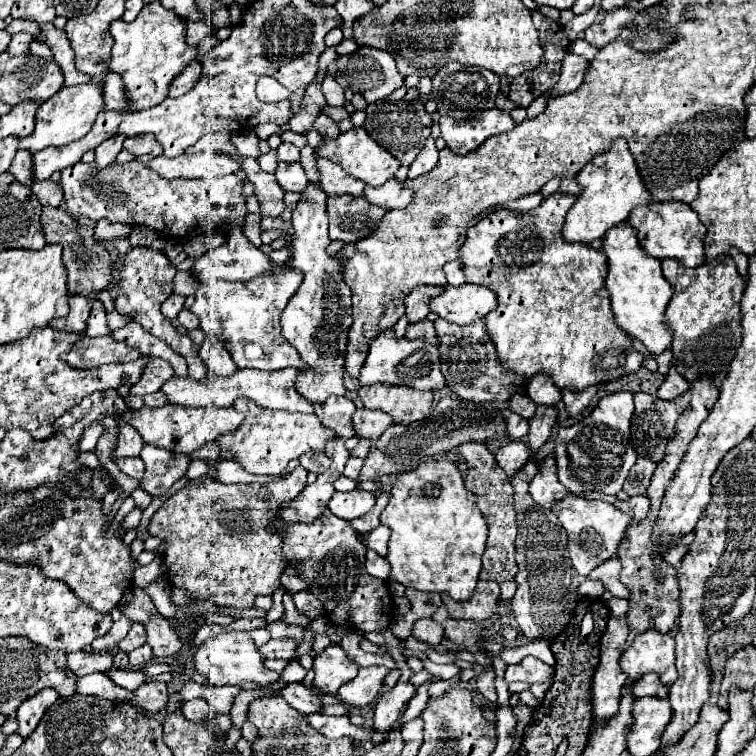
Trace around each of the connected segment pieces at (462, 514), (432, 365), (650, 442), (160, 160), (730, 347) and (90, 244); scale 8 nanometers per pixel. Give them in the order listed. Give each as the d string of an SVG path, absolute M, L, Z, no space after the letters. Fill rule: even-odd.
M435 456L411 472L397 474L381 524L391 528L387 554L391 580L425 592L447 592L457 602L471 598L489 528L453 460Z
M381 332L369 346L369 356L361 368L359 384L407 384L419 390L441 390L445 388L445 376L441 372L441 358L437 346L425 340L395 338L395 332Z
M689 390L685 394L673 398L673 400L659 400L659 398L649 396L645 392L635 392L633 394L635 412L633 412L633 418L631 418L631 442L633 442L633 448L637 450L639 456L649 458L653 462L659 462L665 456L667 440L673 436L673 428L675 428L677 418L689 406L689 396L691 396Z
M197 152L197 154L183 154L177 158L167 156L139 156L139 162L155 170L159 176L171 178L185 178L185 180L215 180L219 176L229 176L239 170L239 164L229 156L215 154L215 152Z
M723 254L721 258L717 256L715 260L701 264L699 268L685 268L683 264L679 264L673 258L665 258L663 260L663 276L673 284L675 294L667 306L667 320L669 320L669 328L673 332L673 364L677 368L677 372L689 382L693 384L695 380L699 380L699 376L703 374L711 374L715 376L719 370L727 370L739 344L741 344L741 294L745 290L743 278L737 272L737 266L733 262L733 258L729 254Z
M43 208L43 216L41 216L41 224L45 230L45 238L51 244L59 244L63 246L63 262L67 268L67 276L69 276L69 294L79 294L79 296L89 296L89 294L97 294L101 290L109 290L111 282L113 282L113 258L107 252L105 244L95 240L95 232L93 228L81 226L77 222L77 218L73 218L71 214L67 214L61 208Z

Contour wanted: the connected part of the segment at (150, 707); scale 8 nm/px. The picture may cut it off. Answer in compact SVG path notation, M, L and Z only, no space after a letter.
M149 682L135 690L135 704L143 706L151 714L159 714L169 704L167 686L163 682Z

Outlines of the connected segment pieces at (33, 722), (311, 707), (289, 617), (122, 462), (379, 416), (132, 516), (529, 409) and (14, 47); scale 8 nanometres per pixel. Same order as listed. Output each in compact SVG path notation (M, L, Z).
M43 688L43 692L37 692L33 698L27 698L19 708L17 708L17 720L19 720L19 734L23 738L27 738L35 726L39 724L39 720L43 718L45 710L55 704L55 700L59 698L59 692L55 692L55 688Z
M295 682L295 684L289 684L285 690L283 690L283 698L295 706L297 710L301 710L303 714L315 714L315 712L321 712L321 694L315 690L315 688L307 688L303 686L301 682Z
M288 592L283 595L283 605L284 614L281 620L283 620L285 623L301 625L303 627L306 627L310 623L309 618L303 616L297 611L292 596Z
M119 458L117 462L119 470L131 478L137 478L141 480L143 478L143 472L145 472L145 464L141 458Z
M357 408L353 412L351 420L353 420L353 426L359 432L359 436L367 438L371 442L375 442L379 438L379 432L383 432L383 428L393 424L391 416L387 416L381 410L369 410L369 408Z
M133 508L125 518L123 518L123 530L133 530L139 526L139 520L141 520L141 510L139 508Z
M527 394L511 398L511 400L509 400L509 406L511 406L513 412L517 412L517 414L519 414L521 418L525 418L525 420L533 418L533 416L535 416L535 410L537 410L537 404L535 404Z
M27 32L13 34L7 52L11 52L11 54L23 54L23 52L29 52L29 44L31 44L31 40L27 40Z

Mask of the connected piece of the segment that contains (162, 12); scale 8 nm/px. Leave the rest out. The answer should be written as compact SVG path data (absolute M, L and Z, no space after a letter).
M159 2L145 4L135 22L111 22L111 36L115 38L115 46L109 70L123 78L127 96L131 98L131 110L143 110L163 102L173 78L197 56L197 48L185 40L185 20Z

